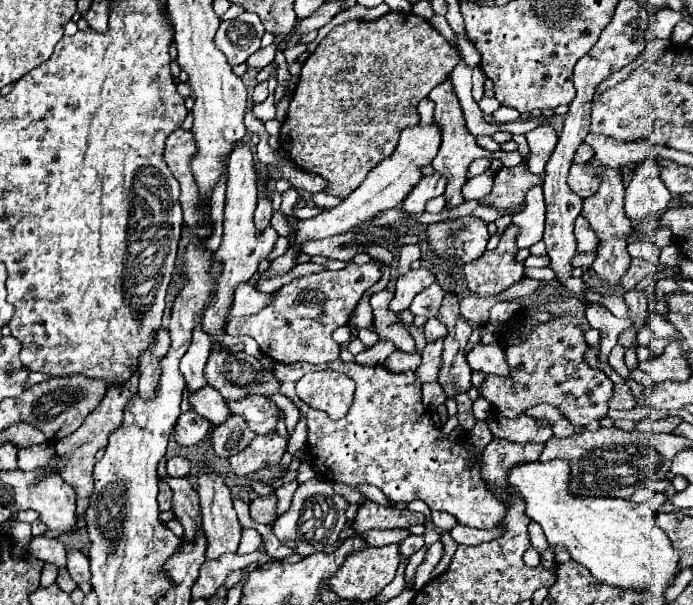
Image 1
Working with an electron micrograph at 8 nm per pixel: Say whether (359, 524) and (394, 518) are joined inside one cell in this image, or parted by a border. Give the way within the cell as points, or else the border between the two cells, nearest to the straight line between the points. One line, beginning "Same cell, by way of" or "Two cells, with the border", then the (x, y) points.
Same cell, by way of (368, 523)

